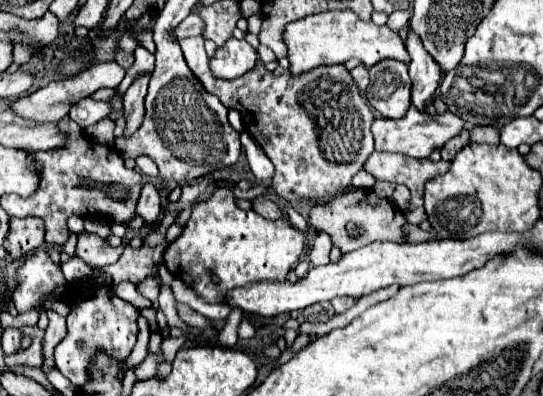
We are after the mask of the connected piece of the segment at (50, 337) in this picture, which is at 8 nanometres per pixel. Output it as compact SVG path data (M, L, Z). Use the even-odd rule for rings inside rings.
M50 311L48 319L50 319L50 325L42 339L42 355L44 355L42 371L44 371L44 375L48 375L54 369L54 347L60 343L60 339L64 339L64 327L66 327L64 317L60 317L56 311Z

